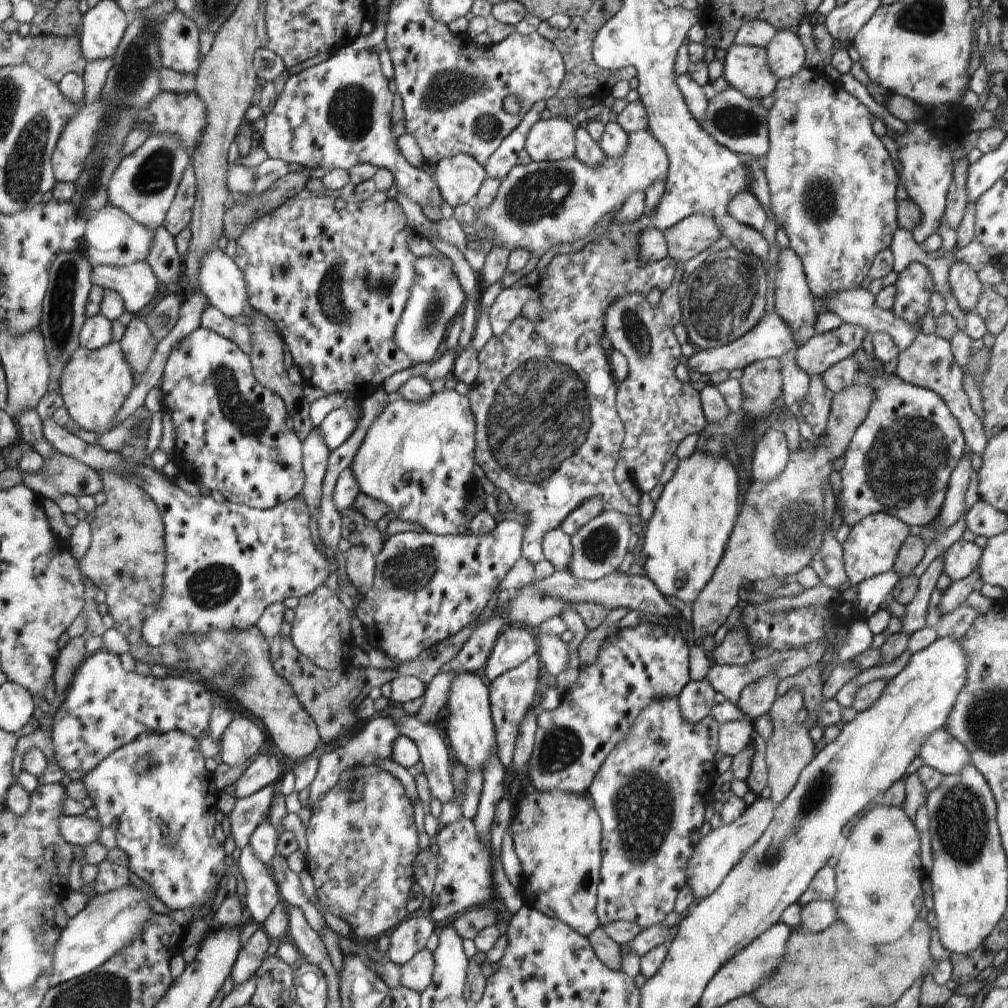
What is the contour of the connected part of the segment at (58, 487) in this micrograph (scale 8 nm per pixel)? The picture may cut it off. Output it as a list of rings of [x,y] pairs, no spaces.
[[[58,452],[45,461],[43,473],[24,473],[23,484],[42,498],[54,502],[63,494],[78,498],[104,490],[103,479],[96,470]]]

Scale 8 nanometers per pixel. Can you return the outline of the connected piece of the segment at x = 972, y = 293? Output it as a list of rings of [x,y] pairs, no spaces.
[[[963,261],[952,262],[947,280],[960,308],[966,313],[972,312],[984,290],[977,272]]]

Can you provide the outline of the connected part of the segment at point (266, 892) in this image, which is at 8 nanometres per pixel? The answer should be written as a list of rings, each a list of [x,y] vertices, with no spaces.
[[[249,844],[241,850],[238,858],[236,869],[242,874],[246,885],[244,908],[247,918],[262,926],[282,898],[269,867],[253,855]]]

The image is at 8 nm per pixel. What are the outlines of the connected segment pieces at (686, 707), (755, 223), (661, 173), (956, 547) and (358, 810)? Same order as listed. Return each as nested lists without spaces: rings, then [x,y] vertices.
[[[706,679],[701,681],[688,681],[688,684],[677,696],[682,718],[687,723],[697,723],[710,715],[715,706],[713,685]]]
[[[743,190],[735,194],[729,200],[727,213],[735,221],[752,227],[758,232],[761,232],[767,219],[767,212],[760,206],[751,190]]]
[[[648,128],[627,135],[629,147],[620,158],[607,157],[602,166],[590,168],[575,156],[561,161],[530,162],[526,166],[514,165],[508,176],[500,183],[492,204],[476,211],[476,222],[472,224],[477,230],[475,240],[490,239],[494,245],[505,246],[509,251],[525,248],[531,256],[540,256],[555,244],[580,240],[599,224],[604,214],[614,206],[624,204],[625,200],[638,191],[646,192],[655,180],[664,181],[668,170],[668,157],[662,145]]]
[[[964,539],[957,540],[945,550],[944,570],[951,581],[965,579],[979,566],[979,560],[983,550]]]
[[[378,765],[354,766],[351,769],[346,769],[344,775],[340,776],[340,778],[338,784],[334,785],[324,796],[321,796],[311,810],[310,820],[305,826],[306,842],[308,844],[308,851],[305,855],[305,860],[308,862],[305,863],[305,869],[308,870],[310,876],[313,878],[316,896],[320,904],[330,914],[342,918],[351,927],[356,936],[374,939],[382,936],[386,930],[396,928],[398,924],[408,918],[409,912],[406,909],[406,903],[408,902],[408,894],[410,894],[412,884],[415,882],[414,860],[416,860],[416,856],[420,852],[417,828],[414,826],[413,819],[413,802],[407,797],[402,783]]]

